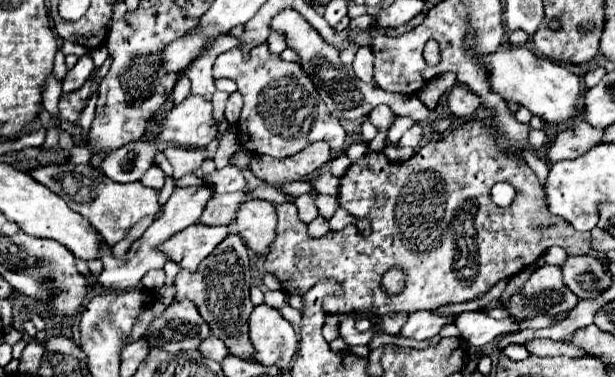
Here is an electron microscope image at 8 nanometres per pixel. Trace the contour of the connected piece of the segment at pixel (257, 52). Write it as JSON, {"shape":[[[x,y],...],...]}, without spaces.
{"shape":[[[268,43],[252,47],[250,57],[242,57],[242,49],[234,47],[214,61],[214,79],[228,77],[238,85],[244,97],[244,109],[238,121],[238,139],[242,149],[256,155],[290,157],[310,143],[326,141],[332,151],[342,151],[346,145],[346,131],[340,121],[326,111],[312,79],[302,71],[300,63],[284,61],[268,49]]]}

